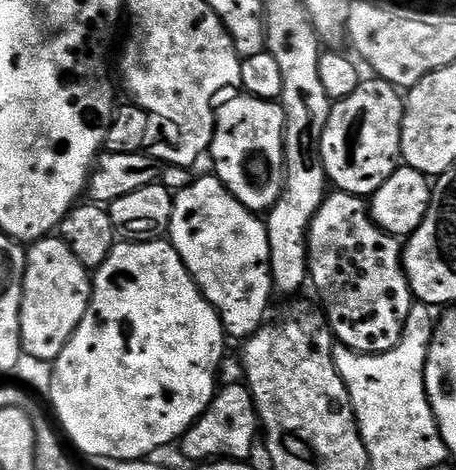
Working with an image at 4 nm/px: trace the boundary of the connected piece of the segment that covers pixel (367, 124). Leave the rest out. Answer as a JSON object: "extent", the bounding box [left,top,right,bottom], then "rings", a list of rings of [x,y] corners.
{"extent":[321,78,404,198],"rings":[[[376,78],[366,79],[355,90],[355,94],[336,101],[330,107],[321,135],[321,157],[328,183],[336,191],[369,198],[375,190],[379,190],[379,186],[383,186],[383,182],[387,182],[387,178],[391,178],[391,174],[395,174],[395,170],[402,163],[401,119],[404,113],[402,93],[386,80]]]}

